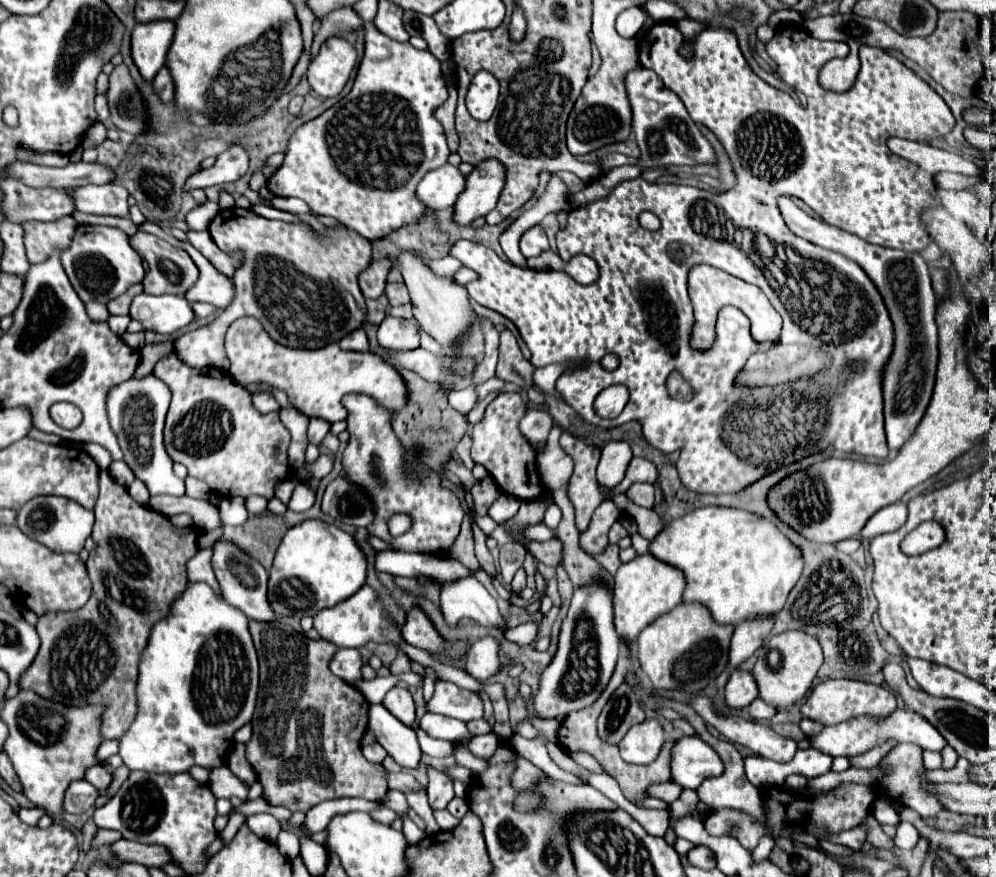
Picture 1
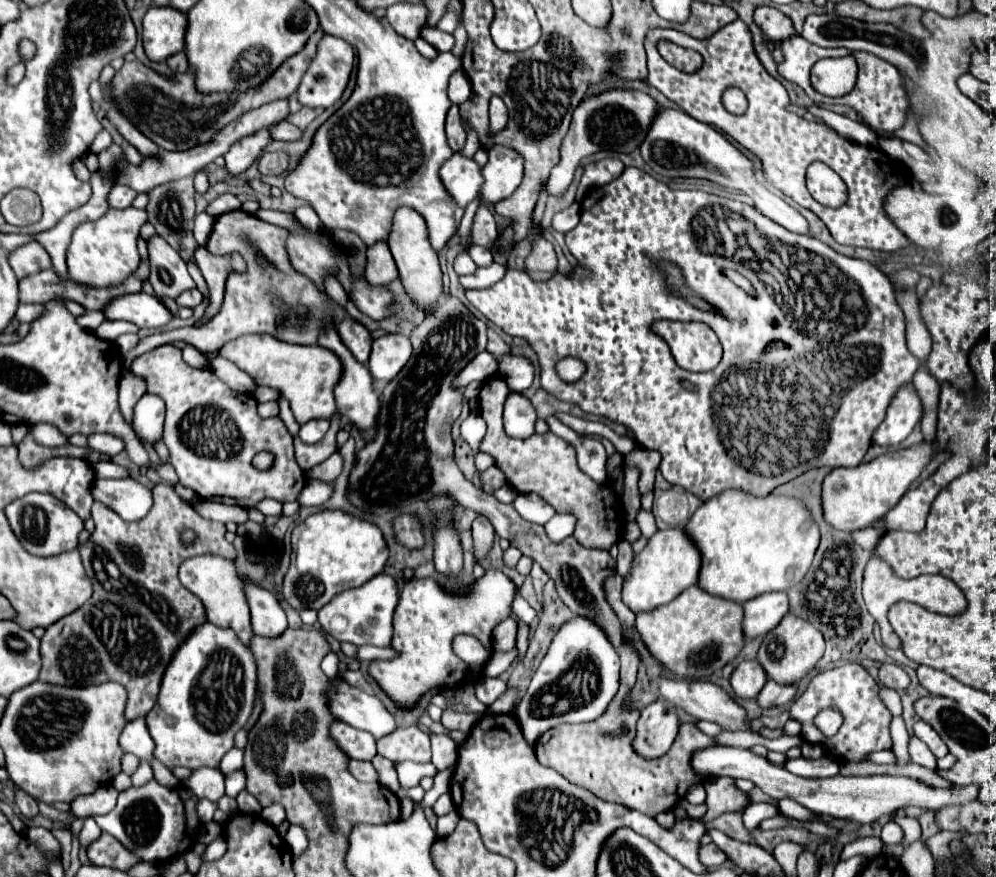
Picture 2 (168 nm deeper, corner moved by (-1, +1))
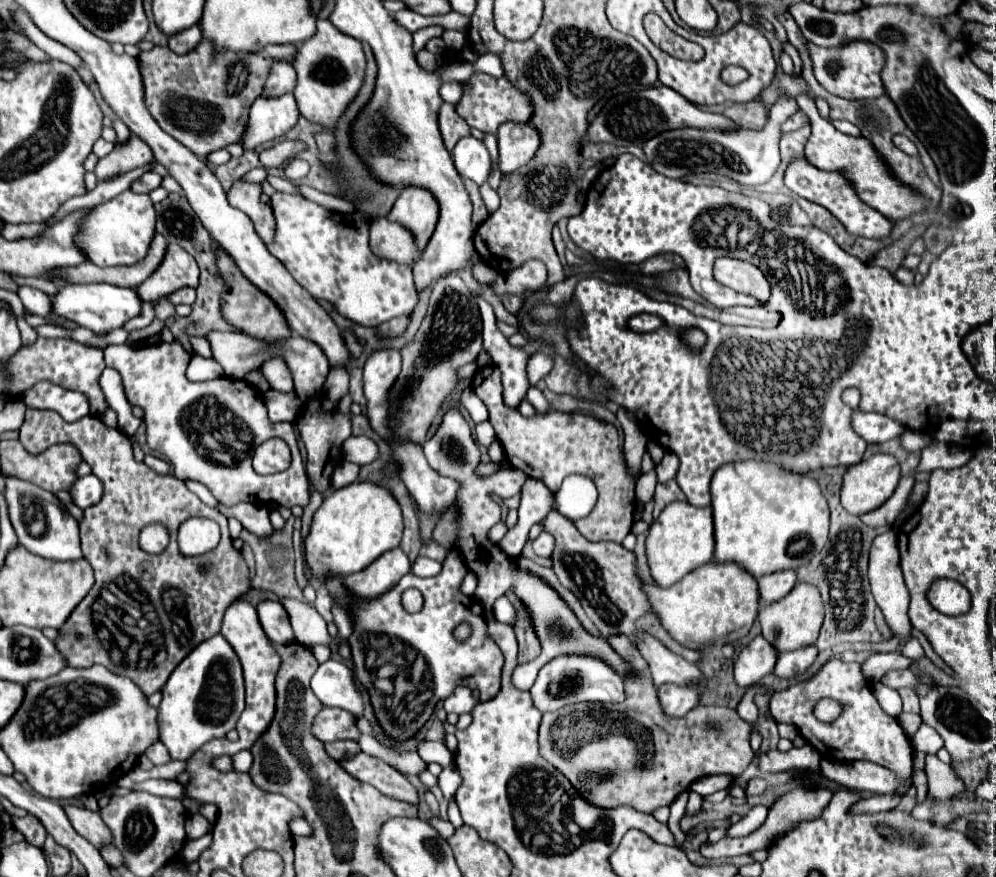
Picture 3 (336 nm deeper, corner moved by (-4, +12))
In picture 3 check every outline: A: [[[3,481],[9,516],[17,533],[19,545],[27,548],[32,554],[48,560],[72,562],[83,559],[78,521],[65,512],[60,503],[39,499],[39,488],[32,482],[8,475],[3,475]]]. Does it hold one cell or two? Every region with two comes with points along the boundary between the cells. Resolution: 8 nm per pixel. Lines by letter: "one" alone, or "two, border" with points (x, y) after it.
A: one

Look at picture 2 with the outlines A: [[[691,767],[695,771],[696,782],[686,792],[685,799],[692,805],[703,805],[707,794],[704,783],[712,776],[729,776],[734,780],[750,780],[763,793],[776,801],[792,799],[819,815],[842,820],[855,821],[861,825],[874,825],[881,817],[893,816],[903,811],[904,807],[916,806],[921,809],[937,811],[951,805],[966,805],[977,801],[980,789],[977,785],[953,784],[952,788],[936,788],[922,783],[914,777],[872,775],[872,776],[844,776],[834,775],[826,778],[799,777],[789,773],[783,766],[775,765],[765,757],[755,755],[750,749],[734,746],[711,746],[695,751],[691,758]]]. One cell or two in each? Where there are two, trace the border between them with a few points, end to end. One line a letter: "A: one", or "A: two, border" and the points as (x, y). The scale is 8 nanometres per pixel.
A: one

